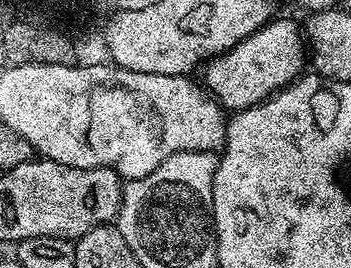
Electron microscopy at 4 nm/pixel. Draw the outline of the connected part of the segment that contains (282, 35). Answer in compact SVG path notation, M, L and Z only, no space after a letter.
M273 17L272 21L258 28L258 32L246 36L246 40L234 44L234 48L230 48L226 53L216 55L203 67L203 70L205 69L204 78L202 77L203 85L225 111L239 112L251 106L257 106L305 73L306 42L302 37L301 23L299 21L296 23L292 18L280 17Z

